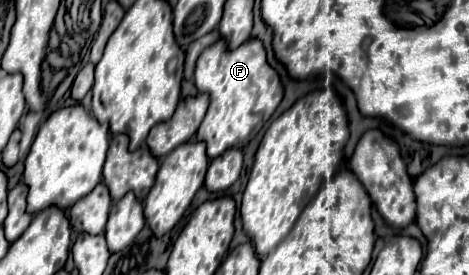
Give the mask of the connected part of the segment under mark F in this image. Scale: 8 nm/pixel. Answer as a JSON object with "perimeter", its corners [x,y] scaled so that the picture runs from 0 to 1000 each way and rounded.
{"perimeter":[[[533,135],[503,178],[490,178],[482,142],[465,142],[439,171],[418,222],[414,302],[422,331],[448,345],[443,404],[418,476],[418,505],[439,520],[448,578],[490,535],[520,535],[546,447],[559,433],[571,440],[601,367],[597,280],[571,229],[563,156],[550,135]]]}

